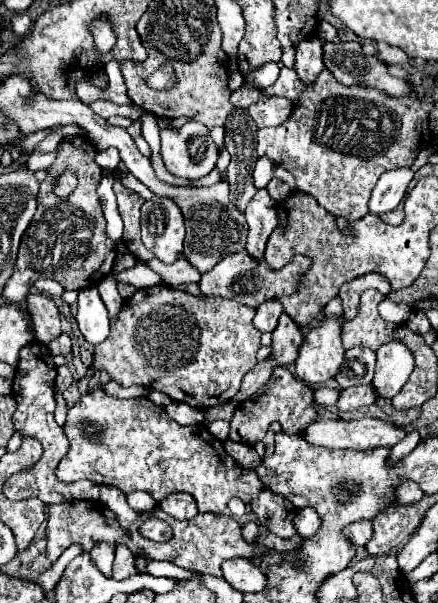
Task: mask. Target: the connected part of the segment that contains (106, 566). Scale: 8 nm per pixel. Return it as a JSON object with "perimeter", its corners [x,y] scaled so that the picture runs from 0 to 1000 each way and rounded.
{"perimeter":[[[219,902],[201,919],[205,919],[215,939],[228,942],[228,949],[237,955],[256,955],[256,929],[260,929],[260,909],[256,905]]]}

